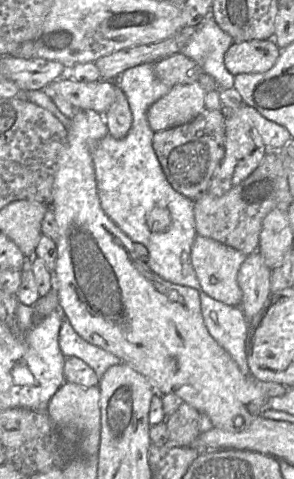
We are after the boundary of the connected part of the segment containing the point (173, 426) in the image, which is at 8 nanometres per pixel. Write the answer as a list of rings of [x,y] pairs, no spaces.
[[[182,402],[179,408],[164,421],[169,443],[180,447],[191,446],[199,435],[199,416],[195,408]]]

